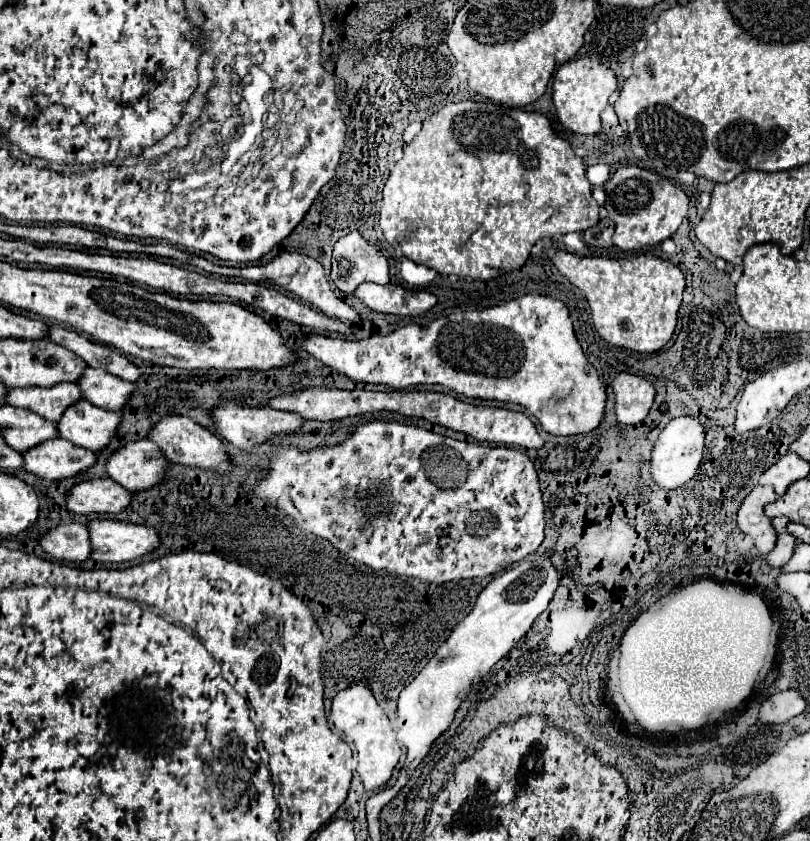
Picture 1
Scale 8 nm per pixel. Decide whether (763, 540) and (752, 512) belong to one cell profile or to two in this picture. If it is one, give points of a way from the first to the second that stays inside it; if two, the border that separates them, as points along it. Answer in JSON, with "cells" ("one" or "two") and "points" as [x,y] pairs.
{"cells":"one","points":[[768,535]]}

